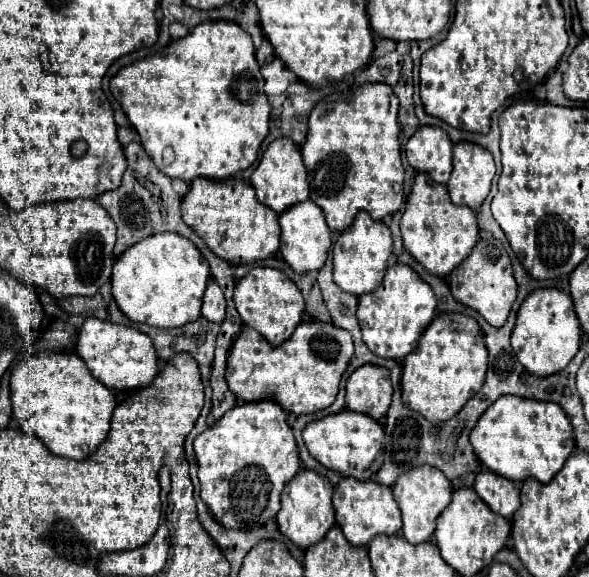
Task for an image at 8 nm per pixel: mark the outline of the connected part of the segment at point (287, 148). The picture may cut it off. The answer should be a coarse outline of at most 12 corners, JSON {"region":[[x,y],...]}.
{"region":[[273,140],[251,174],[277,214],[309,198],[301,150]]}

